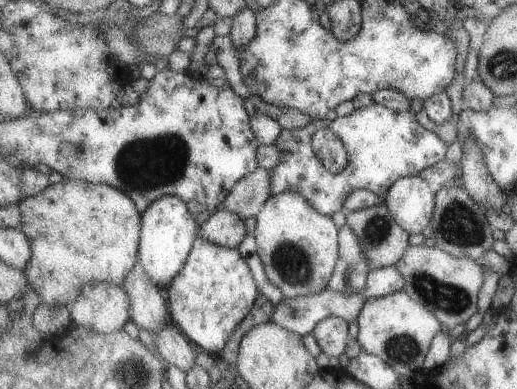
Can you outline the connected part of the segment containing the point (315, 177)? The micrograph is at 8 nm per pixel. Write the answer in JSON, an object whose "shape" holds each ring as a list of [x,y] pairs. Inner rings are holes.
{"shape":[[[377,103],[364,110],[355,109],[352,114],[331,122],[315,121],[306,128],[284,128],[275,145],[282,156],[280,164],[270,170],[272,193],[301,192],[319,211],[331,217],[345,210],[347,200],[357,190],[368,189],[386,197],[401,178],[421,176],[427,168],[445,160],[449,153],[449,144],[433,130],[425,129],[410,110],[395,111]],[[323,127],[341,137],[350,153],[351,163],[341,174],[328,170],[317,157],[314,135]]]}

